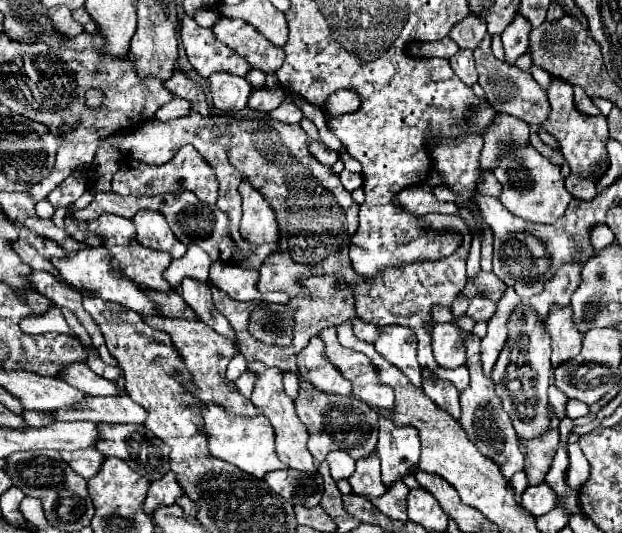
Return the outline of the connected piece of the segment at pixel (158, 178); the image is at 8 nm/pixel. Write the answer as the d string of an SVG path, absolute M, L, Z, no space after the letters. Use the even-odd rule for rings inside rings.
M192 145L182 147L170 163L164 163L162 167L150 167L142 165L138 161L134 163L120 163L120 169L112 177L112 191L118 195L162 195L162 193L180 193L180 191L192 191L198 199L214 205L218 199L218 181L214 179L214 173L206 163L202 163L202 157L198 151L194 151Z

